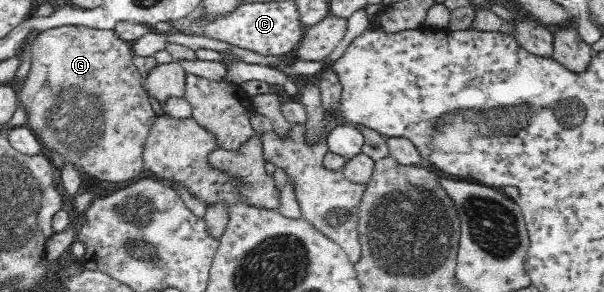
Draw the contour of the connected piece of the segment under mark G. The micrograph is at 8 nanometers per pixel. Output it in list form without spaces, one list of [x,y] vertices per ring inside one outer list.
[[[64,25],[39,31],[30,48],[30,72],[18,92],[18,99],[28,118],[25,126],[34,132],[46,154],[56,152],[78,170],[104,181],[134,181],[145,176],[143,151],[156,112],[150,105],[148,93],[142,87],[144,81],[132,61],[131,42],[122,40],[115,29],[71,28]]]

